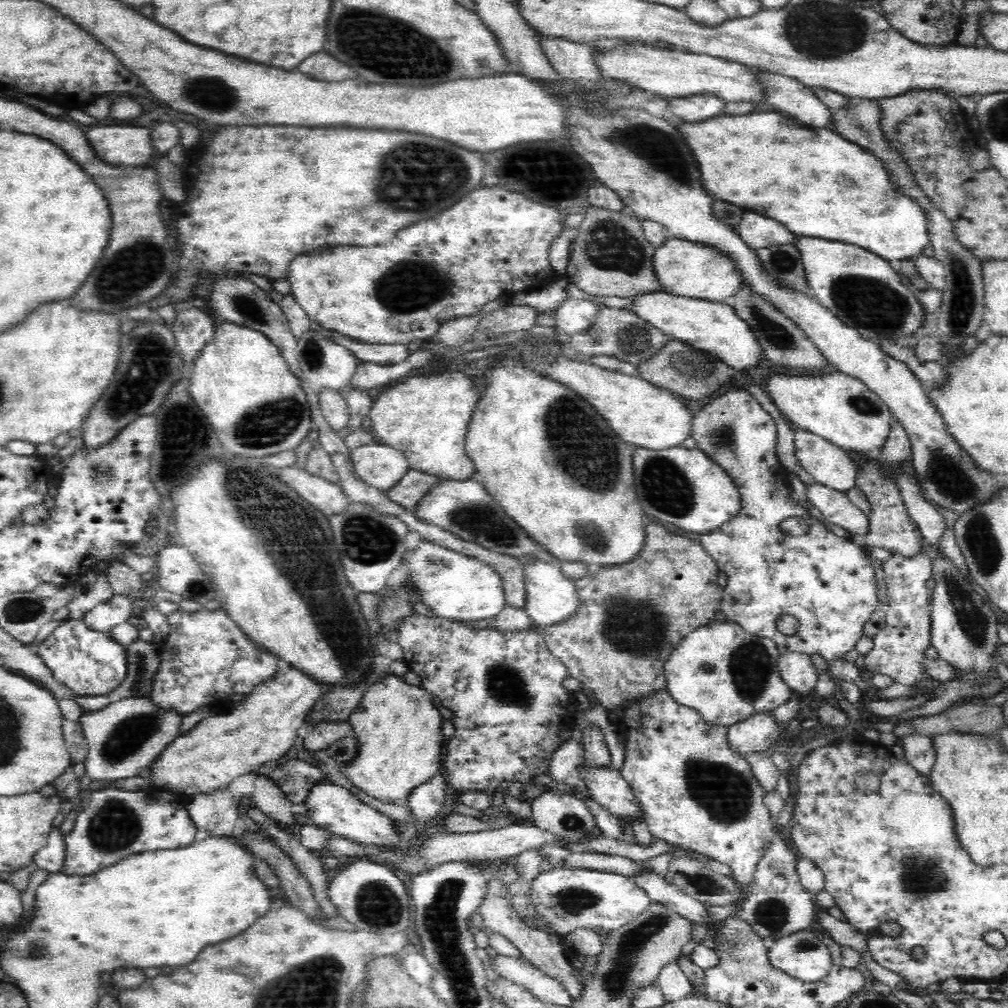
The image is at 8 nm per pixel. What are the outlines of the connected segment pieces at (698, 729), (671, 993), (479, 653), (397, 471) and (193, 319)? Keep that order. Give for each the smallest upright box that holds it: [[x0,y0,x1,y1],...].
[[618,688,778,886],[656,959,692,1002],[392,612,584,799],[350,442,409,492],[170,307,217,368]]

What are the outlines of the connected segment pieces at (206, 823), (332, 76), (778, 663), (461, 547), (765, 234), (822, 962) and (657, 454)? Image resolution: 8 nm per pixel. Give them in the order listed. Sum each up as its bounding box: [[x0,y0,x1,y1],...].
[[187,789,242,840],[296,52,356,83],[775,652,817,695],[450,539,523,608],[736,211,799,250],[768,931,834,982],[632,448,739,534]]

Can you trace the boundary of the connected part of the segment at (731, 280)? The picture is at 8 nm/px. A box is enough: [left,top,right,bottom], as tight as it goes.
[653,236,746,301]

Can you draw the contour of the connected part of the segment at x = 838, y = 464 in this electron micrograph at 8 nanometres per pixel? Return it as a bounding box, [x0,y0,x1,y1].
[794,429,856,494]

